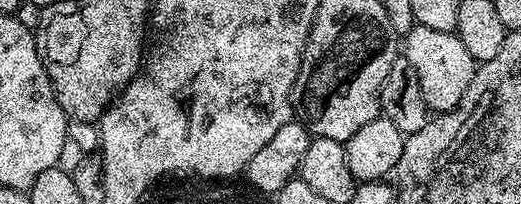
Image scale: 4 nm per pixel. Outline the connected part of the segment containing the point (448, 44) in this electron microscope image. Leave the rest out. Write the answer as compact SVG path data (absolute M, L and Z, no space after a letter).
M415 25L404 37L404 58L416 71L416 77L420 77L420 89L431 112L455 110L465 99L476 70L476 61L472 53L464 49L464 41L460 41L457 33Z

